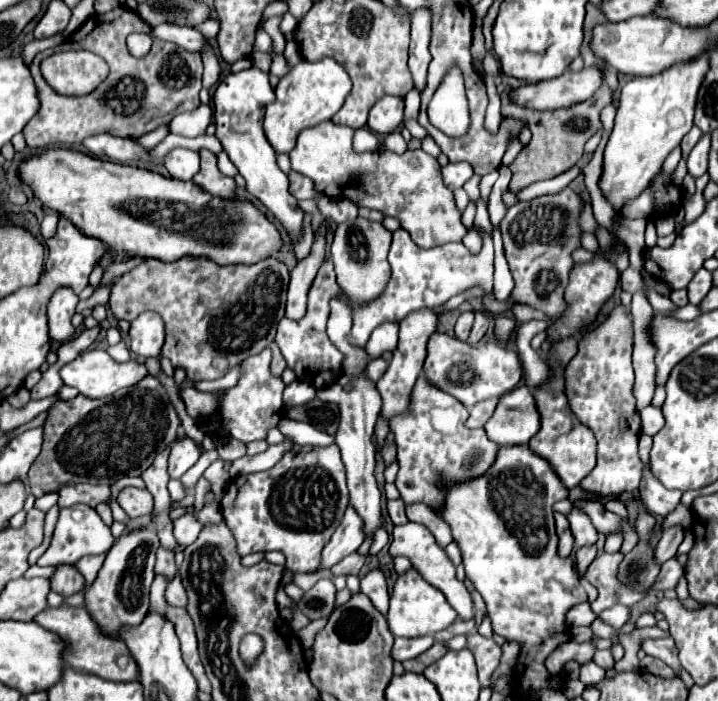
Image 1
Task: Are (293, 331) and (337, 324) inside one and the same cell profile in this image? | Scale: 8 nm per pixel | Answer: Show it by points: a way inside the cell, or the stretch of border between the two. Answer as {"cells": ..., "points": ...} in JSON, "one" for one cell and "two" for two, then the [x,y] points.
{"cells":"two","points":[[332,298],[331,301],[328,301],[329,311],[326,333],[328,341],[331,341],[331,344],[336,349],[339,349],[340,352]]}

